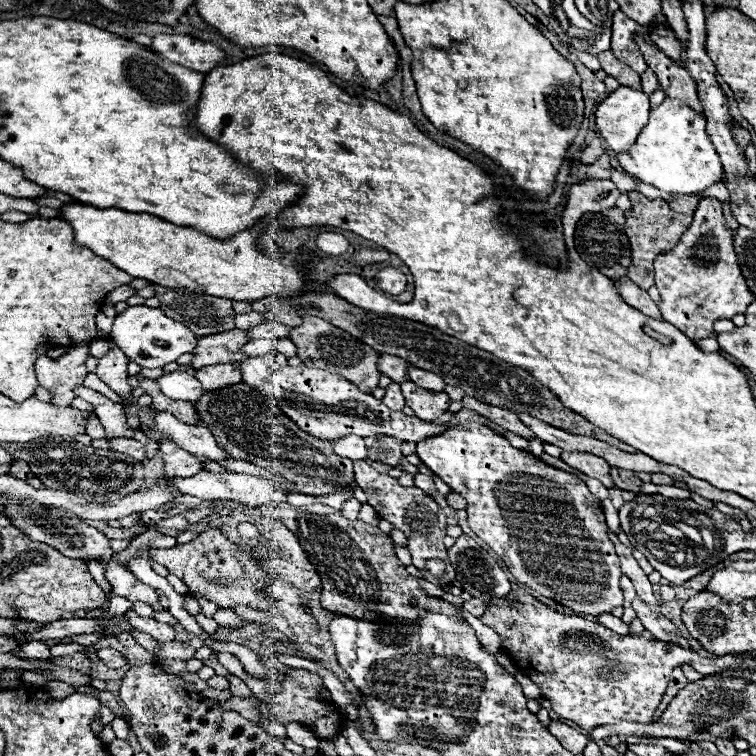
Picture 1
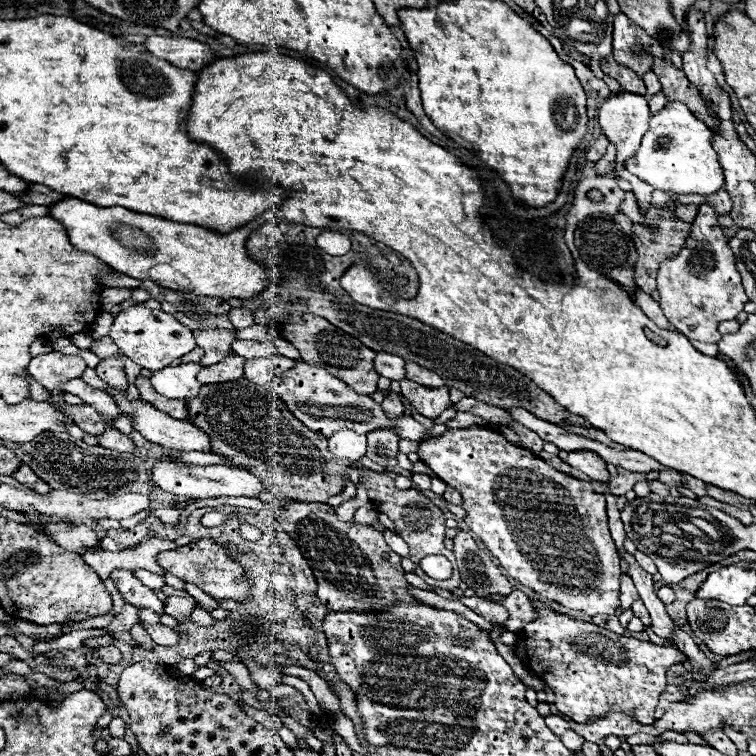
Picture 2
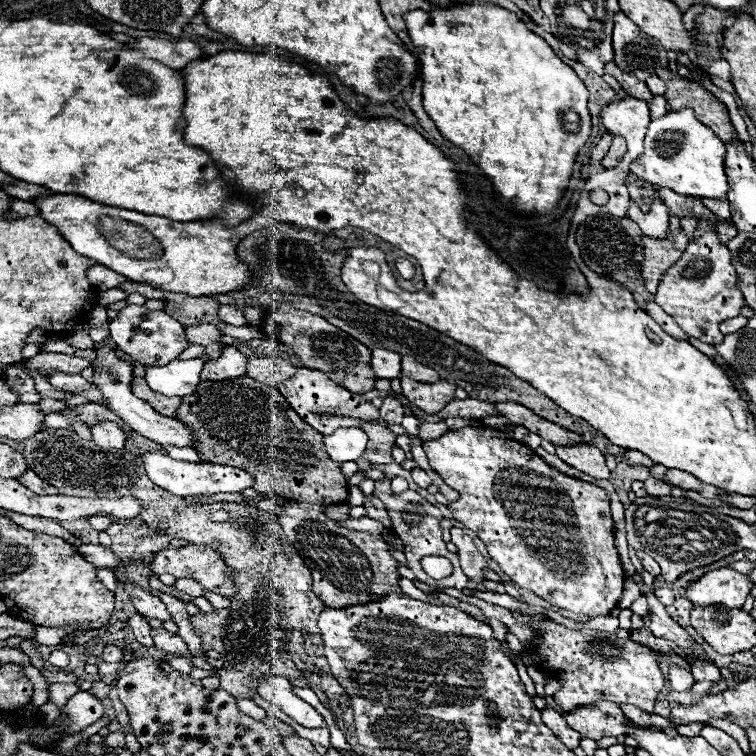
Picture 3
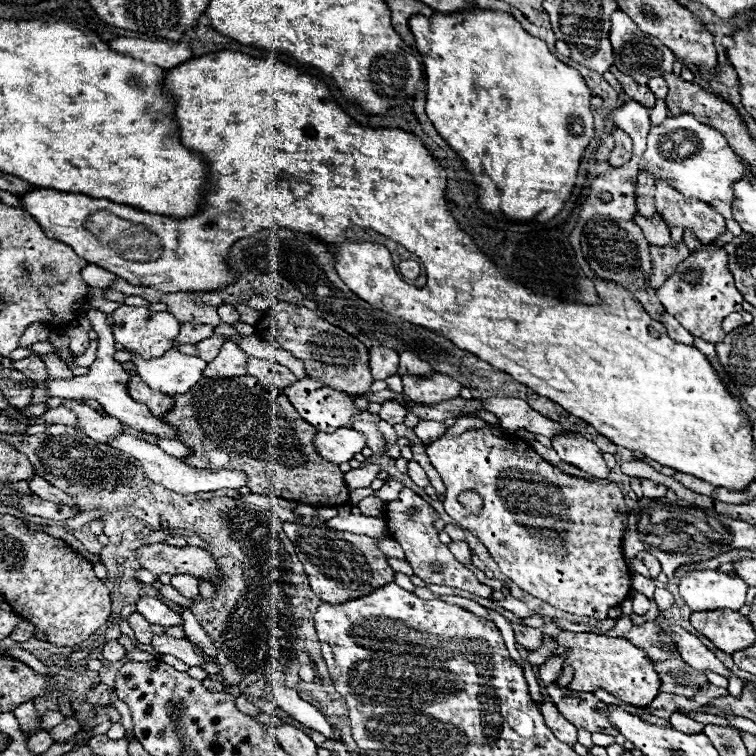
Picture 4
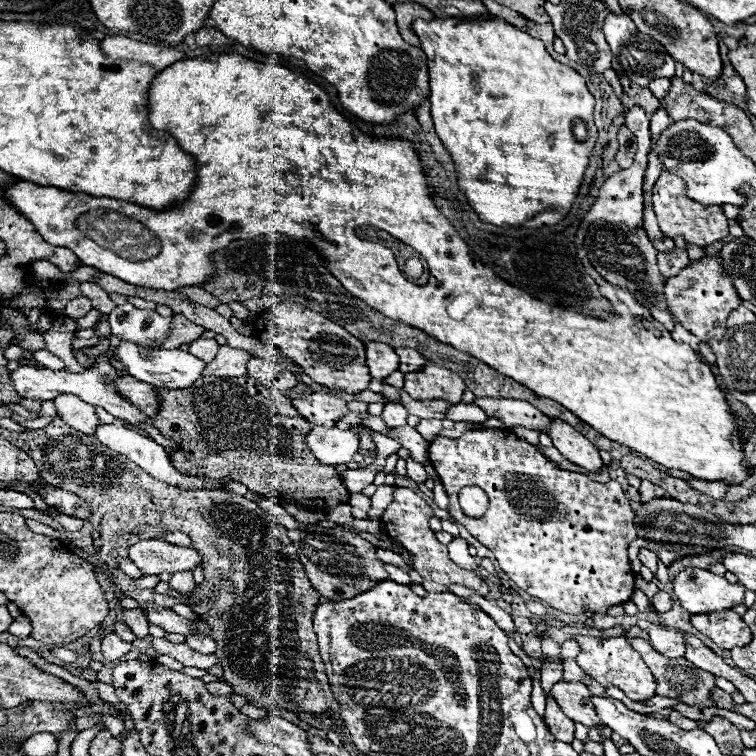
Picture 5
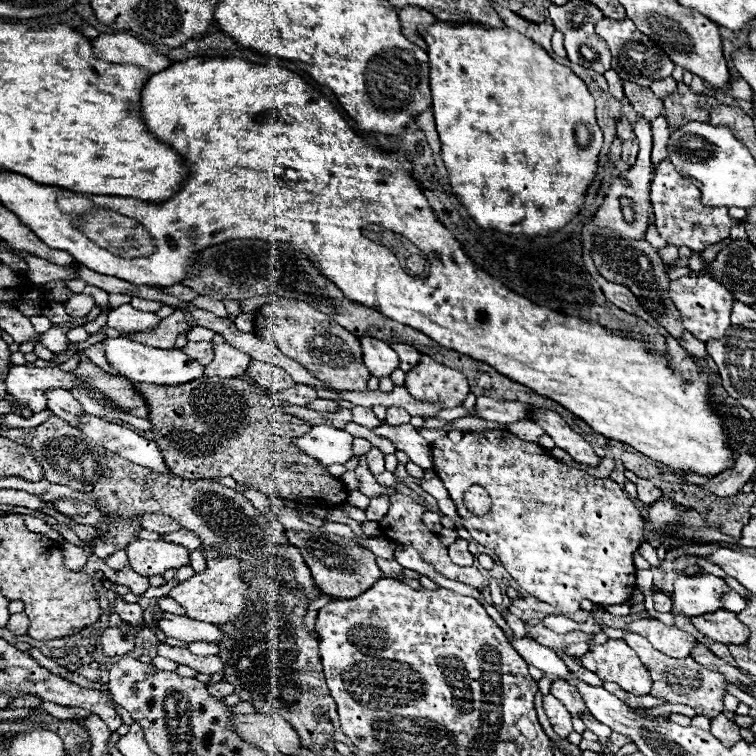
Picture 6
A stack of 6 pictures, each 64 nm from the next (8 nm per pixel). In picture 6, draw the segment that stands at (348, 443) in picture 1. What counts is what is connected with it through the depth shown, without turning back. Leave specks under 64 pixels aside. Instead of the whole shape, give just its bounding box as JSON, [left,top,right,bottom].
[296,424,354,466]

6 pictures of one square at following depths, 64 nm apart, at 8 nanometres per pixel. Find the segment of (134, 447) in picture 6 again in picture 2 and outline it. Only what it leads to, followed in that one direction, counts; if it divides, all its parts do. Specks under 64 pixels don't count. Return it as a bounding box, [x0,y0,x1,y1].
[152,460,270,500]

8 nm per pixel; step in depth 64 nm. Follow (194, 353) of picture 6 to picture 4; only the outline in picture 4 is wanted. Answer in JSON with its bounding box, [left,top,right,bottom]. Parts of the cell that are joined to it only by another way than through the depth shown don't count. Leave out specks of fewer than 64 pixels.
[196,336,224,360]

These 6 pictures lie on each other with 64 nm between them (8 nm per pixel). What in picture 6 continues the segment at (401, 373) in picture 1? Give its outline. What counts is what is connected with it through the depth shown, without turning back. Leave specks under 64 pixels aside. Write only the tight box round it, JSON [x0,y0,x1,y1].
[360,338,398,378]

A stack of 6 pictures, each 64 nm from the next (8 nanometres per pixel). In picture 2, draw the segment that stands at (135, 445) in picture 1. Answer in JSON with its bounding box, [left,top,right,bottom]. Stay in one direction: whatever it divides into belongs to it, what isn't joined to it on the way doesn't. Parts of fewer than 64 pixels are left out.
[98,430,136,454]

